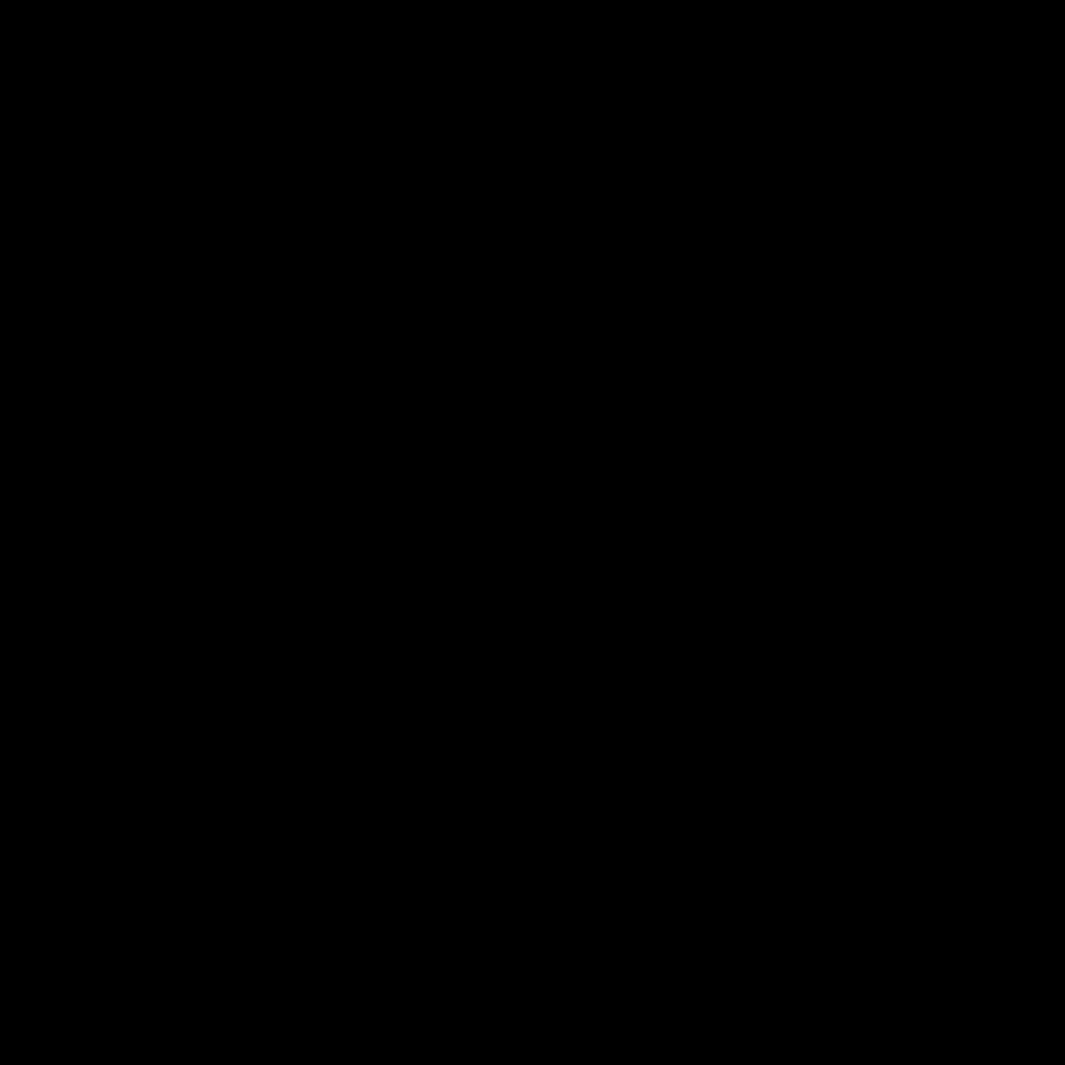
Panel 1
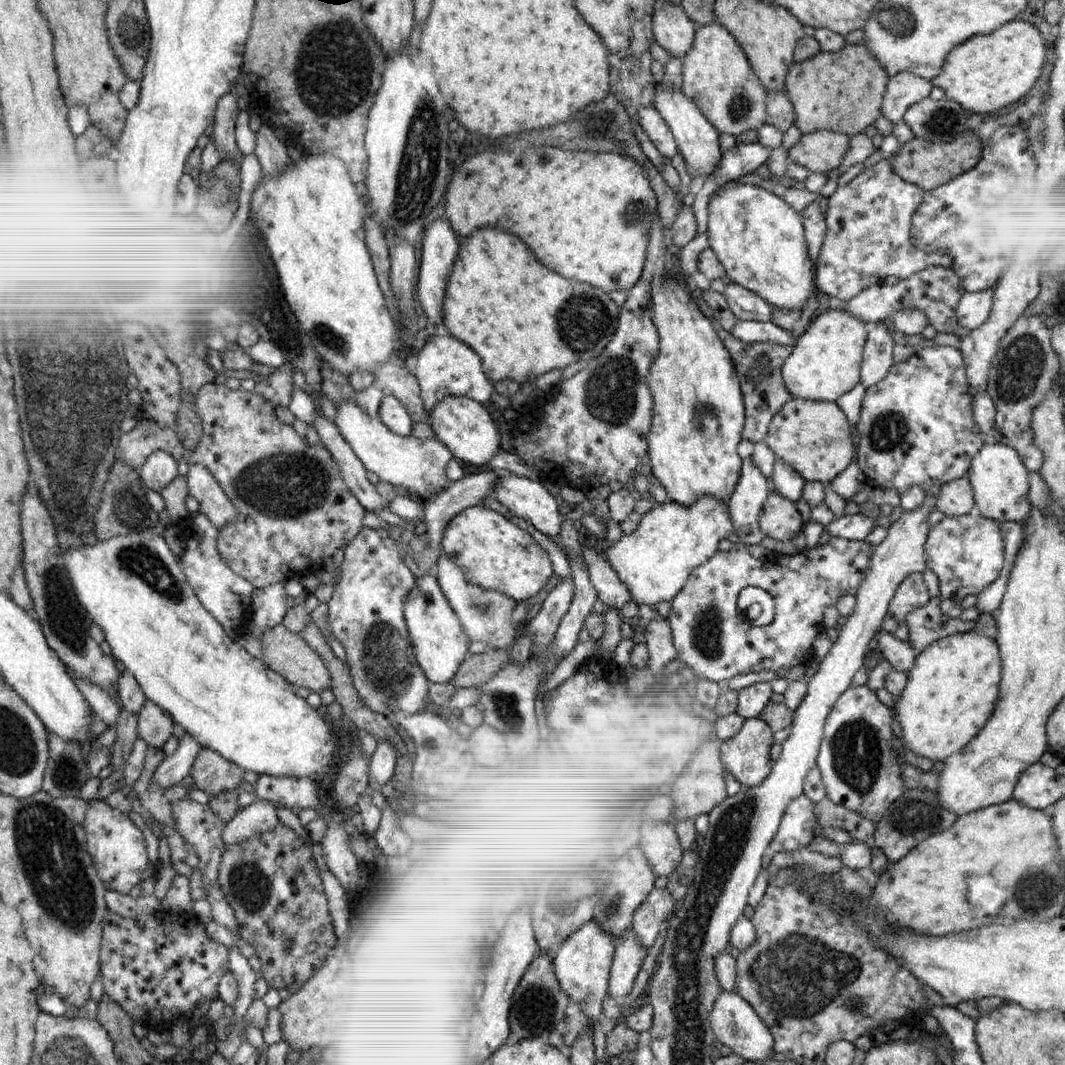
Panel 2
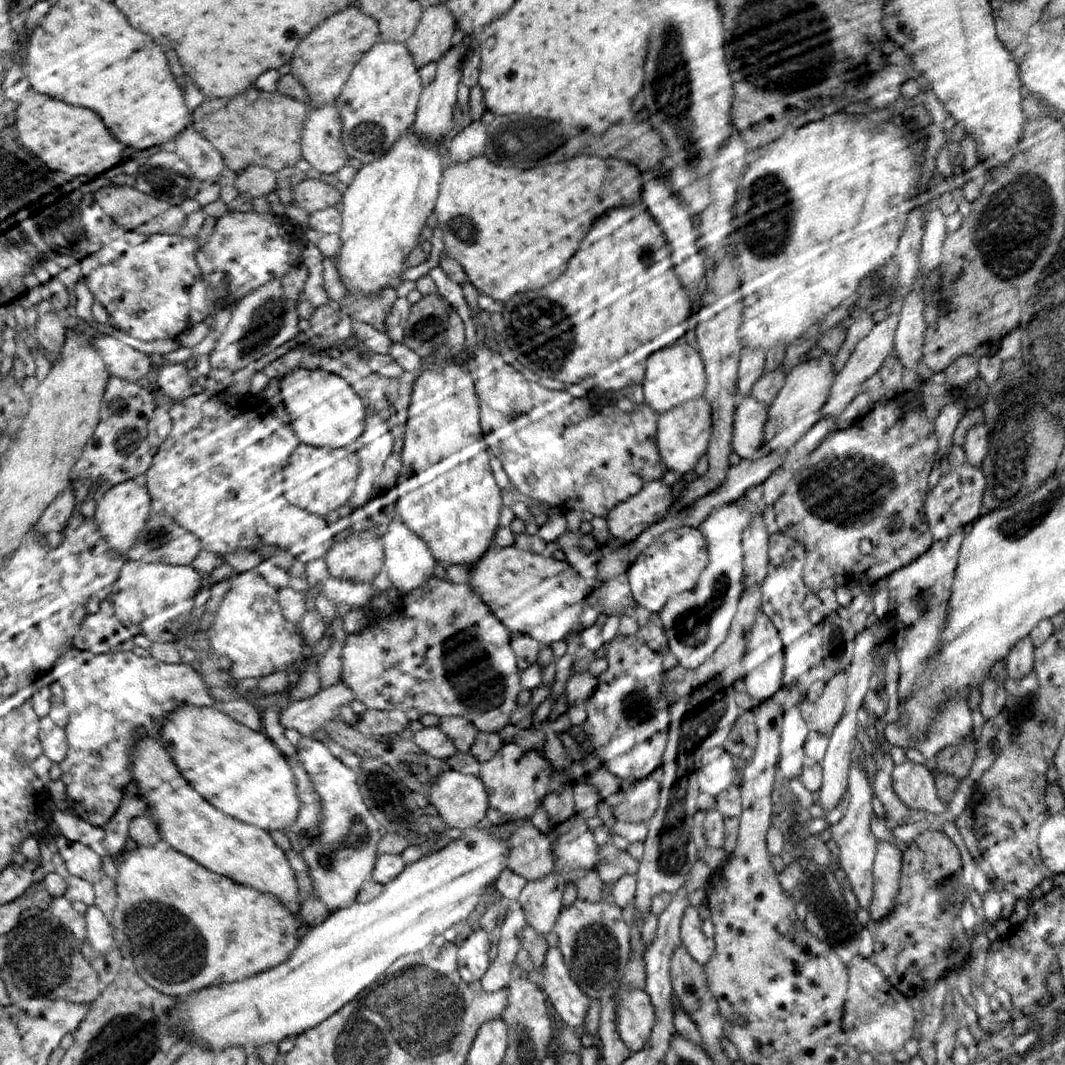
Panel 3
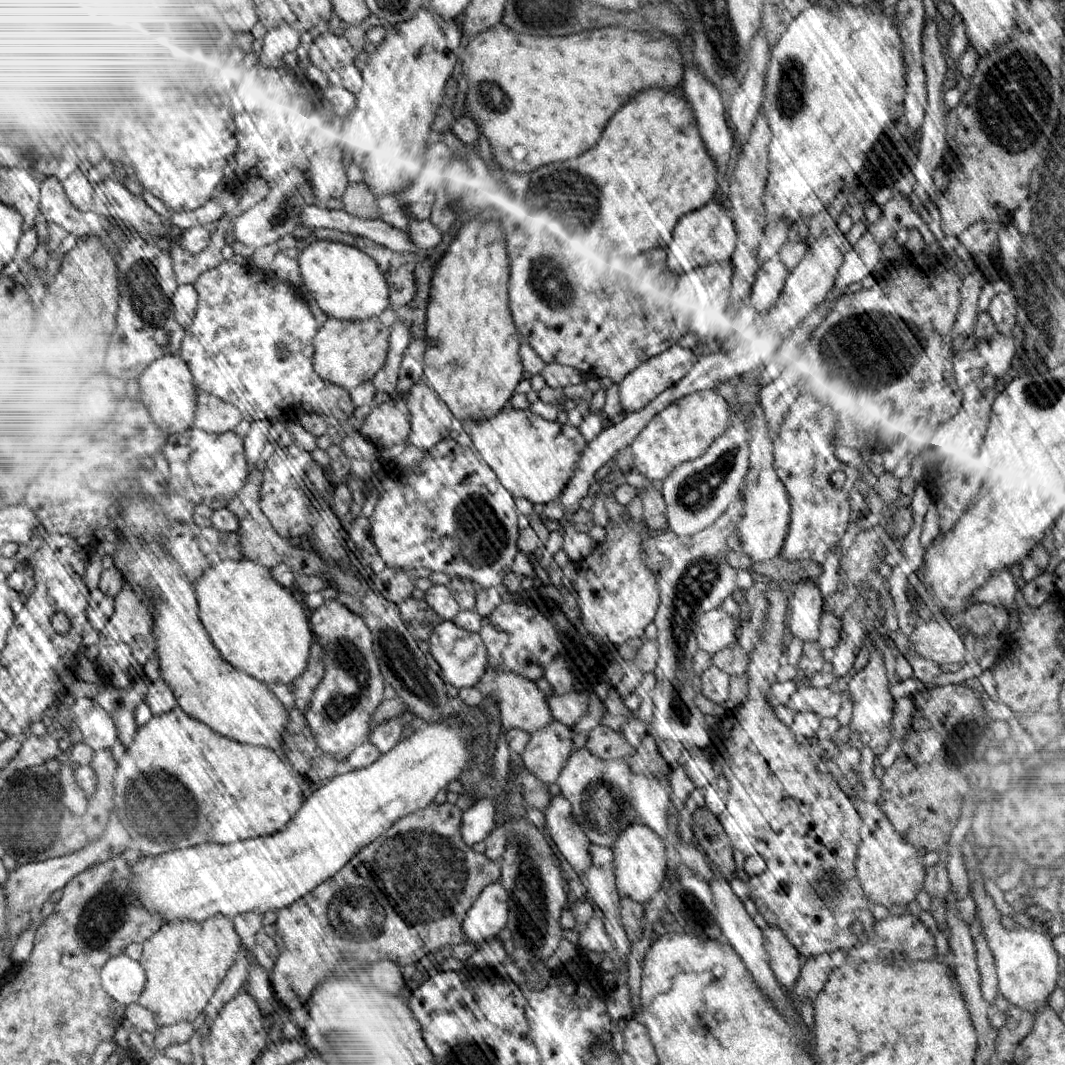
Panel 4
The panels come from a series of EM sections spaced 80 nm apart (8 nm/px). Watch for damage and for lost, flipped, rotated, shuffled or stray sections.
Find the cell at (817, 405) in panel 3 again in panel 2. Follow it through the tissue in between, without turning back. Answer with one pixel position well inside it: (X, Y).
(414, 466)

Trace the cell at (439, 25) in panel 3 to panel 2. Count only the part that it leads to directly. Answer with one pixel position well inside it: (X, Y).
(672, 30)

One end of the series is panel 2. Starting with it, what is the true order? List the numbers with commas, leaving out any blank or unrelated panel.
2, 4, 3

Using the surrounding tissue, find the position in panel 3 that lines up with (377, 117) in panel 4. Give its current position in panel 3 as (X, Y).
(361, 252)

